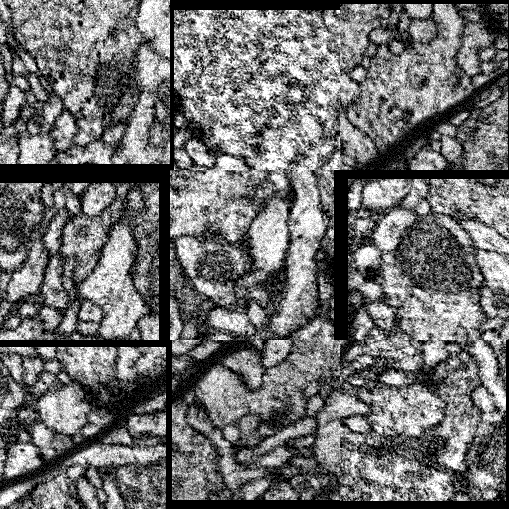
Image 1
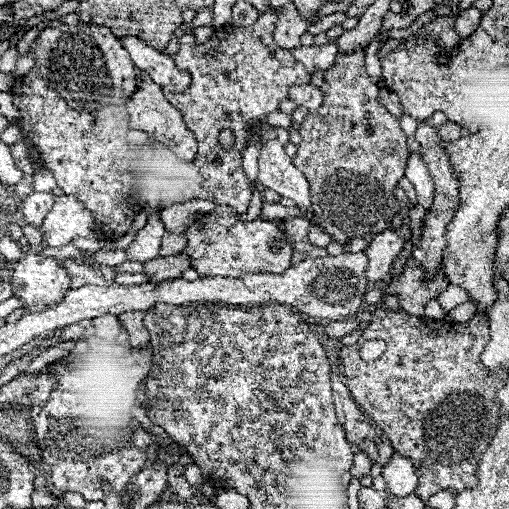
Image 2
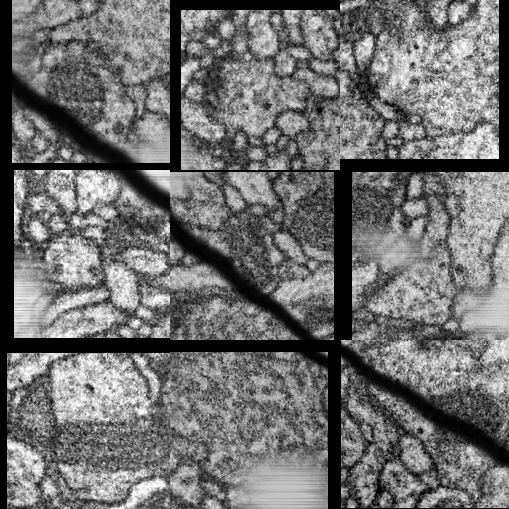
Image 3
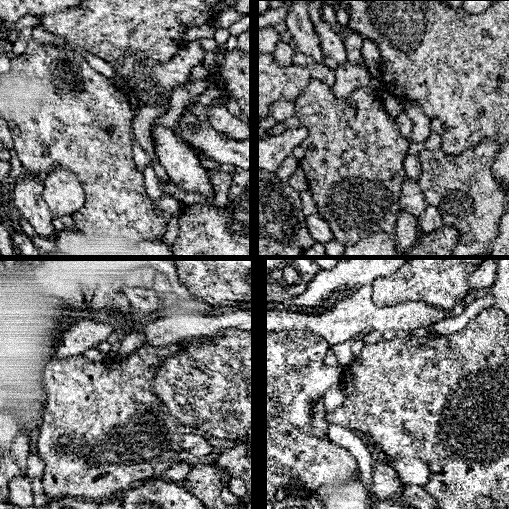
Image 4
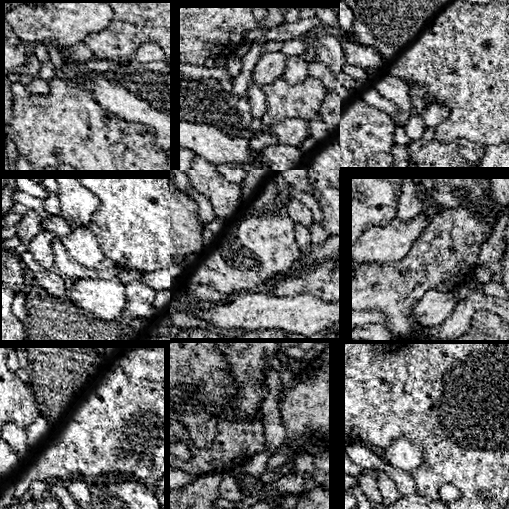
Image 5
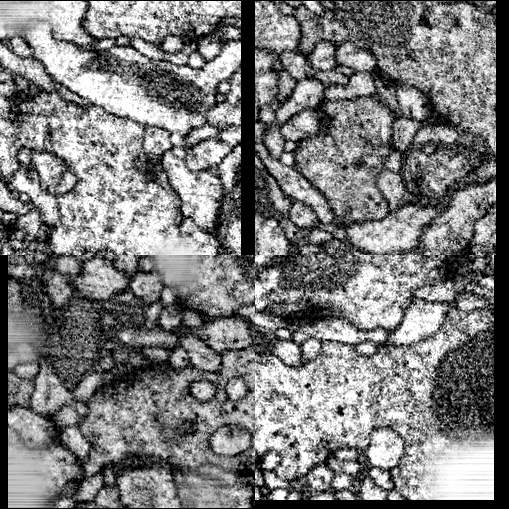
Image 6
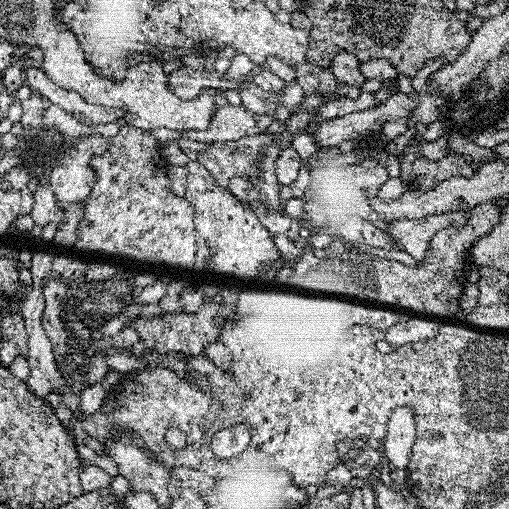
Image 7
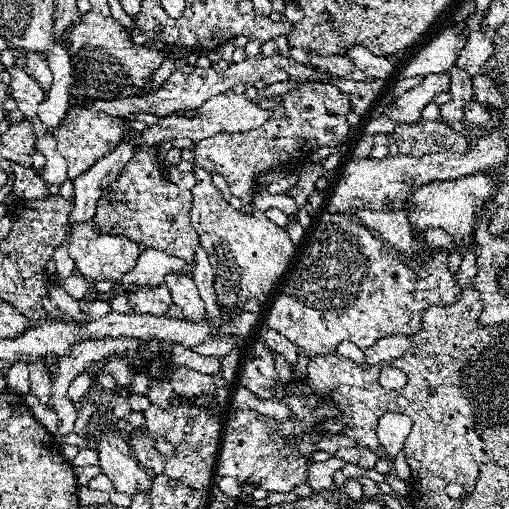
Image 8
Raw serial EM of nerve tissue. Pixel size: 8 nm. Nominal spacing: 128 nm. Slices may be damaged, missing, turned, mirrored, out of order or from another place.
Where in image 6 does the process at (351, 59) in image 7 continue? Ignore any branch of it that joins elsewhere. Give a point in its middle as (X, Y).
(324, 58)

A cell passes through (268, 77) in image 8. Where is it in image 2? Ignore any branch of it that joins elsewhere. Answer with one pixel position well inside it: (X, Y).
(289, 27)

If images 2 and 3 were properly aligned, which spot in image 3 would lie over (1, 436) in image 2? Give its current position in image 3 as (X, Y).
(12, 443)

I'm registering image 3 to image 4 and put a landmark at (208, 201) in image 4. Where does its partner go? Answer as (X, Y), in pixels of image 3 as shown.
(197, 218)

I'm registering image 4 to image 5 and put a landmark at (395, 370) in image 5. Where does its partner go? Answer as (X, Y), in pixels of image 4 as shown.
(410, 378)

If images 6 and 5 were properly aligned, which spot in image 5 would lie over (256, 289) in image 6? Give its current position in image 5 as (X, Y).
(262, 292)

